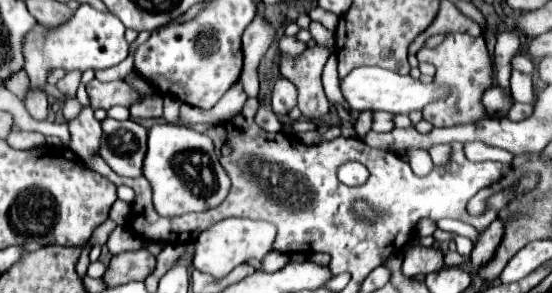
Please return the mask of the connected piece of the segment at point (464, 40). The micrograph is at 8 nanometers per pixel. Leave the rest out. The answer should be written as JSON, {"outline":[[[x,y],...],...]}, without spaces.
{"outline":[[[448,33],[446,39],[436,45],[422,49],[418,53],[418,61],[432,63],[436,67],[434,83],[446,83],[450,87],[450,95],[446,99],[438,99],[436,103],[428,103],[422,109],[424,119],[436,127],[448,125],[462,125],[462,123],[476,123],[478,119],[486,119],[486,111],[482,109],[482,95],[494,83],[494,63],[488,53],[484,37],[470,37],[466,33]]]}

